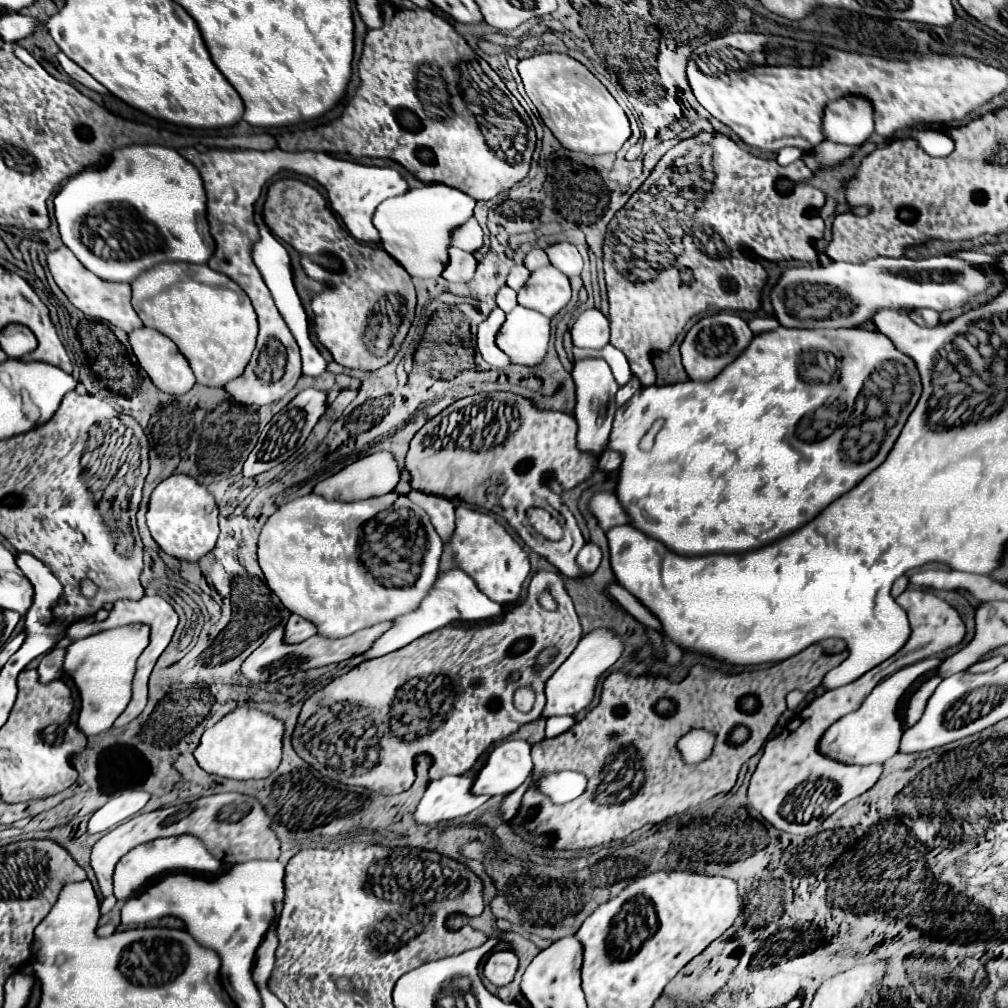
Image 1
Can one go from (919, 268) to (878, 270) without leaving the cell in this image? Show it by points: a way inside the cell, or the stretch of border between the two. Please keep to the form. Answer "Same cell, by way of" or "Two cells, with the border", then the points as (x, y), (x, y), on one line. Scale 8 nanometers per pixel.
Same cell, by way of (879, 266)

